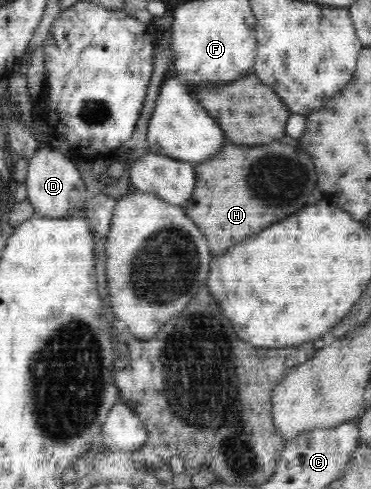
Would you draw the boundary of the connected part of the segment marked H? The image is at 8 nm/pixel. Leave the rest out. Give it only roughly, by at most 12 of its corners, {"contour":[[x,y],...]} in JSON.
{"contour":[[298,138],[225,145],[181,207],[213,255],[313,201]]}

